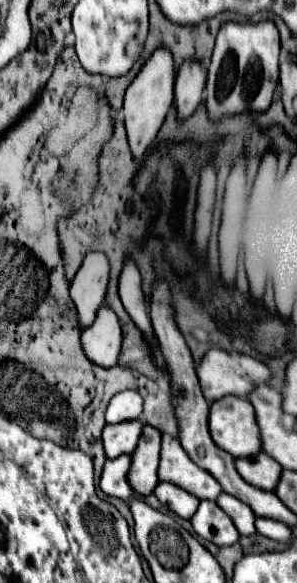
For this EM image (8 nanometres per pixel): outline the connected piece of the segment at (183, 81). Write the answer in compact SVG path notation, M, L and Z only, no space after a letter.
M187 60L177 70L177 82L175 82L175 104L179 112L179 120L189 118L199 102L203 100L203 88L205 88L207 72L201 68L197 60Z

